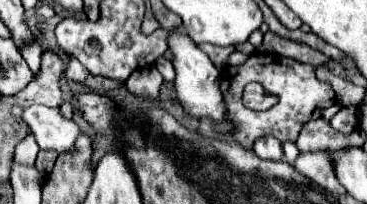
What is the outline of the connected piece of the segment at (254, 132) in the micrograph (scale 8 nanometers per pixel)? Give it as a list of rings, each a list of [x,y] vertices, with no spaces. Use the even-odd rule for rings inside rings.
[[[251,55],[243,65],[239,65],[235,69],[235,75],[229,79],[229,87],[227,87],[227,95],[225,95],[225,87],[223,89],[223,97],[227,103],[227,113],[231,117],[231,121],[235,123],[235,133],[233,133],[233,141],[241,143],[245,149],[251,149],[253,141],[265,135],[275,135],[277,139],[283,141],[295,141],[301,127],[315,119],[323,109],[331,107],[335,103],[335,91],[327,85],[317,81],[315,77],[315,67],[309,67],[305,63],[297,63],[295,59],[277,59],[275,55]],[[251,81],[261,83],[263,87],[267,87],[269,93],[279,97],[279,103],[275,107],[271,107],[269,111],[251,111],[243,105],[241,101],[241,93],[243,87]]]

